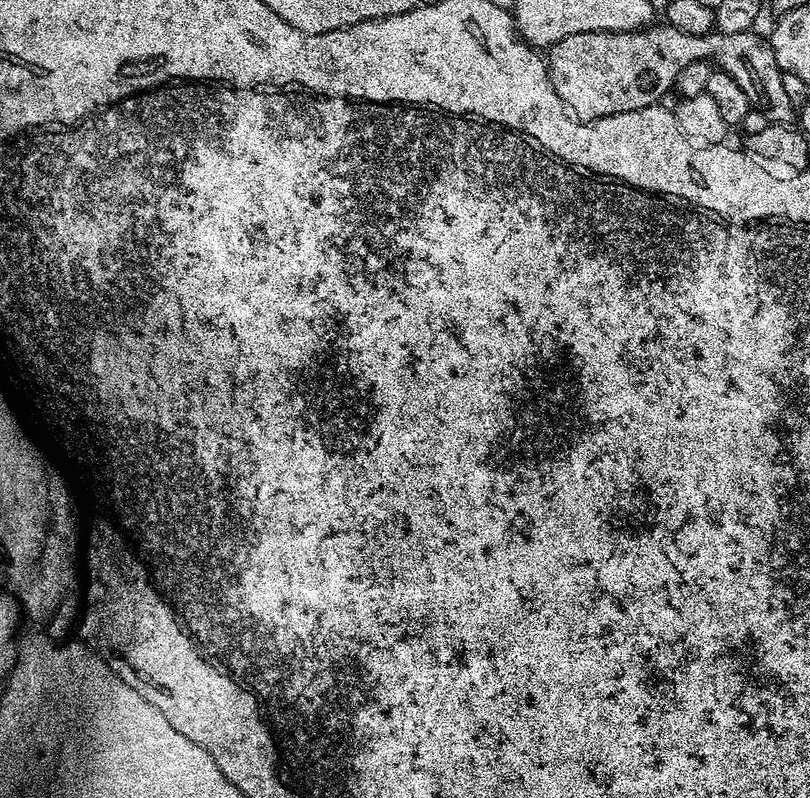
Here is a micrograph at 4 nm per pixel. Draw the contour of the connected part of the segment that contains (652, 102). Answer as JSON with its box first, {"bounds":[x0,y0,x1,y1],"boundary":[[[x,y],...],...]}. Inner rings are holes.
{"bounds":[546,22,794,124],"boundary":[[[667,22],[657,23],[655,26],[649,26],[639,32],[587,32],[586,34],[570,34],[570,38],[562,38],[562,42],[553,44],[550,51],[546,56],[546,63],[548,65],[548,79],[552,81],[554,90],[558,94],[558,98],[563,102],[565,108],[571,110],[581,121],[591,122],[593,120],[600,120],[604,116],[613,116],[614,114],[622,114],[623,112],[637,112],[643,108],[651,108],[659,105],[660,100],[669,91],[670,93],[675,89],[676,79],[678,74],[681,73],[686,66],[689,66],[692,62],[702,62],[707,60],[713,65],[726,66],[728,72],[732,74],[737,82],[744,89],[751,89],[752,80],[756,83],[756,92],[760,95],[760,102],[758,102],[758,108],[766,114],[766,118],[769,122],[774,124],[792,124],[794,120],[794,109],[789,98],[786,98],[786,93],[782,86],[782,76],[784,72],[778,66],[778,58],[774,58],[774,50],[772,49],[772,41],[767,35],[759,36],[759,31],[753,30],[751,32],[743,32],[742,34],[722,34],[718,31],[710,31],[706,34],[699,36],[698,34],[684,33],[678,28],[673,28]]]}

